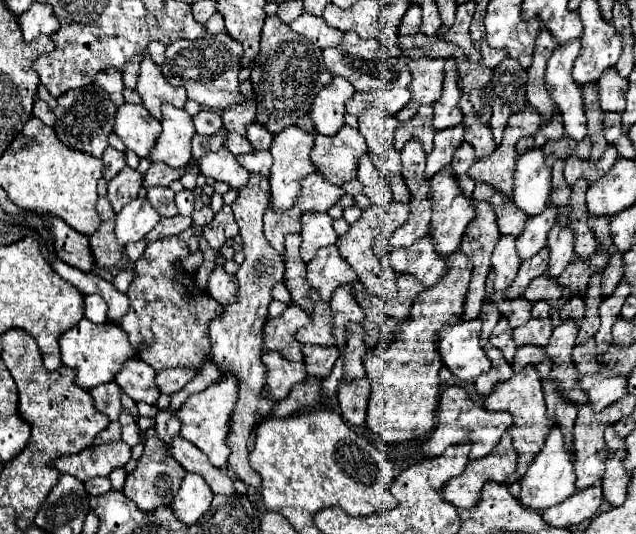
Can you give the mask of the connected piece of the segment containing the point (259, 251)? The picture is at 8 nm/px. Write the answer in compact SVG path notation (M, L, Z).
M250 175L247 185L240 190L234 203L231 205L234 219L240 227L240 235L244 239L244 263L236 273L239 283L238 301L234 305L221 305L223 311L220 317L212 320L209 325L209 338L212 341L212 355L220 371L226 375L234 375L238 379L238 399L230 415L230 433L226 443L230 447L230 467L234 473L250 487L258 489L260 477L248 463L250 433L254 431L252 425L262 415L268 415L274 407L274 401L262 397L262 385L266 381L266 369L262 365L262 327L268 317L268 303L270 291L274 283L282 281L282 257L278 251L270 247L263 231L263 217L269 205L270 182L268 177Z

